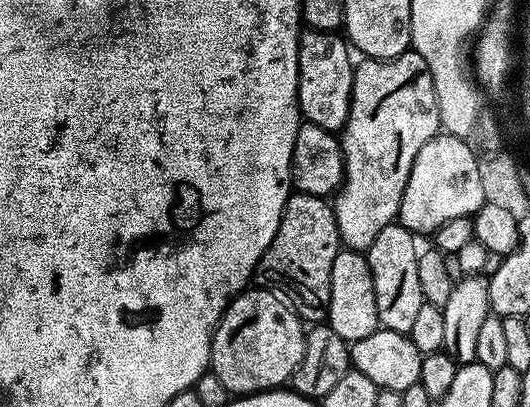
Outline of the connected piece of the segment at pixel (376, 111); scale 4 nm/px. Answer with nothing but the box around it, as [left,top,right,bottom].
[331,50,441,252]

